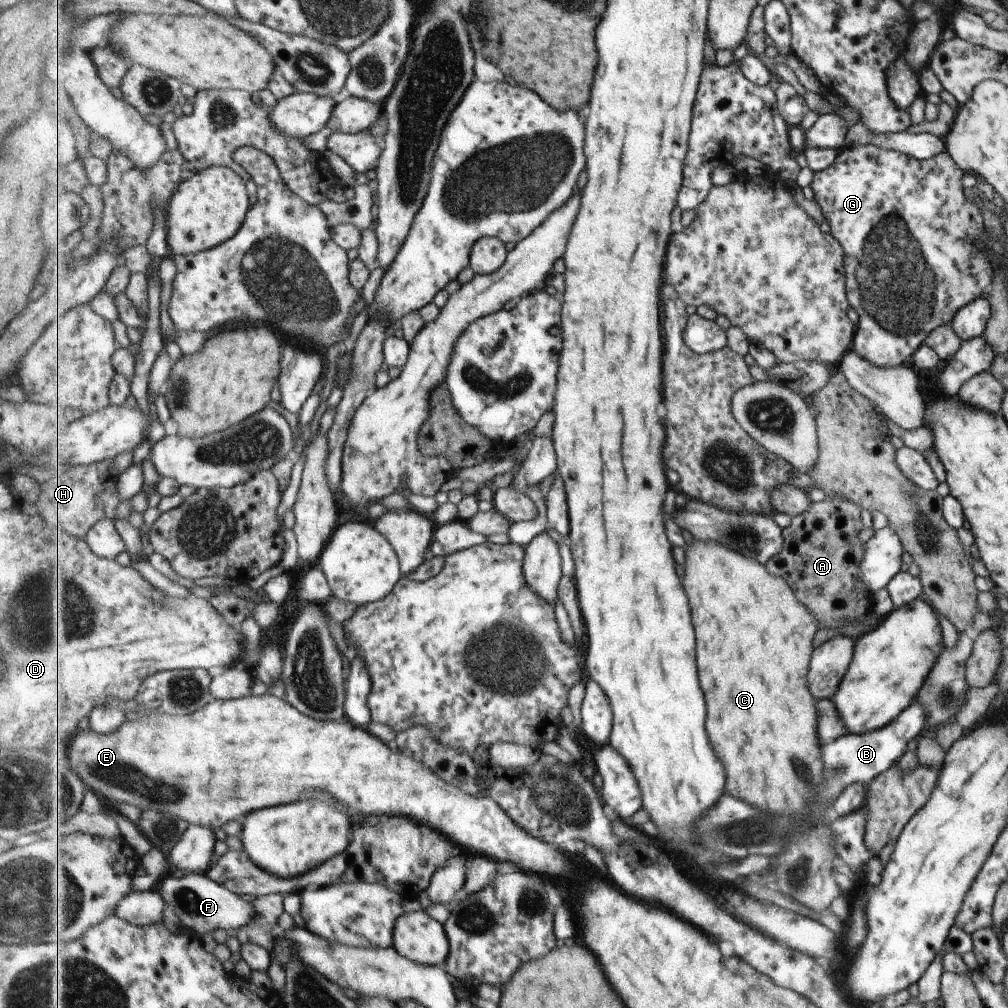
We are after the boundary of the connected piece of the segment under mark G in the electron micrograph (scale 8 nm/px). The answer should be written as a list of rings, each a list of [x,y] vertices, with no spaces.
[[[851,145],[842,146],[836,154],[835,160],[823,170],[814,172],[813,180],[809,185],[815,192],[815,203],[819,206],[823,218],[828,223],[829,234],[838,240],[843,251],[841,264],[843,264],[843,276],[845,277],[845,290],[847,290],[847,302],[857,313],[857,330],[854,334],[853,352],[863,360],[870,362],[879,368],[898,367],[911,356],[927,338],[927,334],[938,326],[950,323],[953,315],[964,304],[971,300],[985,297],[985,293],[992,282],[992,267],[989,258],[985,256],[985,238],[987,233],[982,223],[982,207],[977,202],[968,201],[963,195],[961,186],[962,172],[951,157],[944,150],[929,159],[917,160],[911,156],[901,154],[894,150],[887,150],[875,145]]]

